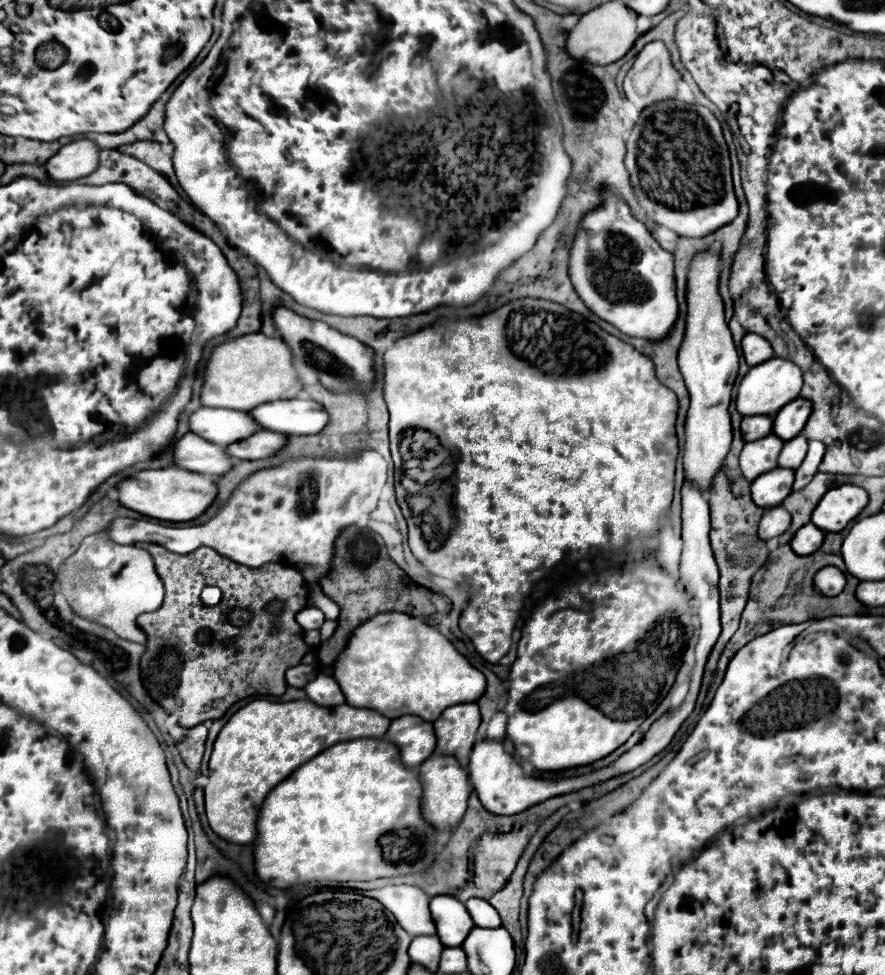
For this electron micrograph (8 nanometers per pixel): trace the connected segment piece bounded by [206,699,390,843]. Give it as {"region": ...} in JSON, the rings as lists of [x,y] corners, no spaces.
{"region":[[[254,699],[246,707],[238,709],[228,723],[218,733],[214,743],[214,751],[210,757],[210,781],[206,785],[206,815],[210,827],[224,839],[234,843],[252,843],[256,839],[256,821],[260,815],[260,807],[268,793],[282,783],[292,771],[300,765],[322,753],[334,743],[350,741],[358,737],[384,737],[388,731],[390,719],[380,715],[372,709],[358,709],[350,707],[348,703],[340,707],[320,707],[310,699],[304,701],[268,701],[268,699]]]}

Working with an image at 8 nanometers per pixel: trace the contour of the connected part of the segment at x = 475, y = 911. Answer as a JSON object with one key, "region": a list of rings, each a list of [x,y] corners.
{"region":[[[468,899],[466,909],[478,927],[500,927],[498,911],[484,899]]]}

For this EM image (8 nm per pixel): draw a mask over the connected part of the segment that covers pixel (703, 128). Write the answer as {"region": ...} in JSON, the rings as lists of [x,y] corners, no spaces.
{"region":[[[666,99],[642,109],[628,137],[626,167],[648,217],[680,237],[702,237],[738,215],[728,145],[708,107]]]}

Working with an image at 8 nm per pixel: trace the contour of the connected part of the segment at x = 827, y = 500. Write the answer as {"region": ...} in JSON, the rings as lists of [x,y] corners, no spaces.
{"region":[[[840,485],[830,489],[812,513],[812,523],[822,531],[838,533],[866,507],[868,495],[856,485]]]}

